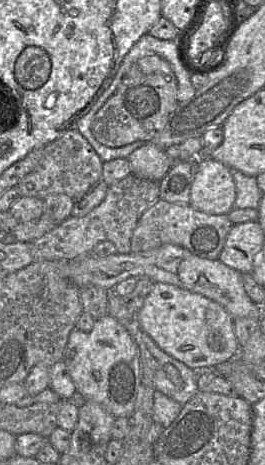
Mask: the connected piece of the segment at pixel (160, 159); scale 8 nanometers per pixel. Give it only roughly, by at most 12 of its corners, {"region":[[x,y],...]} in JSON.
{"region":[[153,141],[127,159],[133,174],[161,181],[175,160]]}

